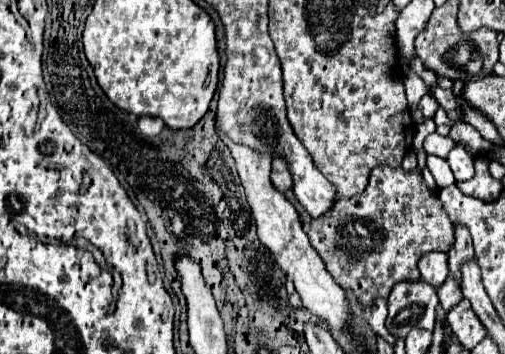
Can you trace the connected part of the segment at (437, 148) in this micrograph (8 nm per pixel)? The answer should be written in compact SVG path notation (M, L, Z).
M437 132L427 135L423 149L428 155L437 155L442 159L446 159L449 151L456 145L456 143L448 136L437 135Z

